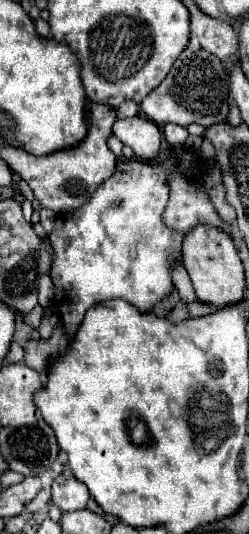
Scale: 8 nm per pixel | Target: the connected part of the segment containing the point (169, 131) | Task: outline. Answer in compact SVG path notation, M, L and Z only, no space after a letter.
M164 124L164 126L162 126L162 132L164 132L164 138L166 138L168 144L178 144L178 146L182 146L182 144L186 142L186 138L188 138L186 128L182 128L182 126L178 126L178 124Z

